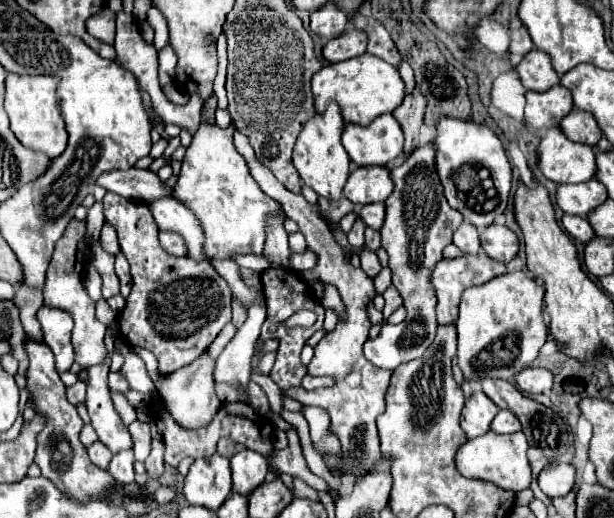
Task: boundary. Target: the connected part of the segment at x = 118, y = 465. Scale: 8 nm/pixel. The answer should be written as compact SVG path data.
M126 451L126 453L114 455L108 467L108 473L116 479L118 485L130 487L134 483L134 453Z

